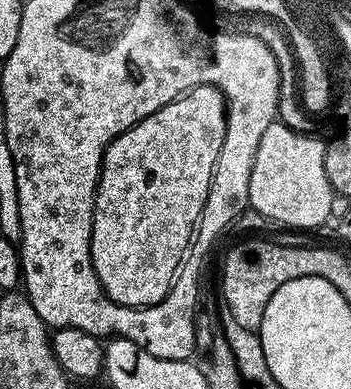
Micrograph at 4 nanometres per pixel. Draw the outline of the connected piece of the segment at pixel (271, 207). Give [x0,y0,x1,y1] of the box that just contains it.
[249,120,333,230]

